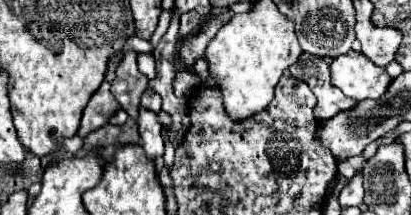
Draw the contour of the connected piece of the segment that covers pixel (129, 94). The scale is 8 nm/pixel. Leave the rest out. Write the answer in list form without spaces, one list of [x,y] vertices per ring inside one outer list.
[[[130,50],[124,54],[124,60],[116,68],[112,94],[132,120],[138,120],[140,96],[146,92],[146,88],[148,88],[148,78],[138,70],[136,52]]]

